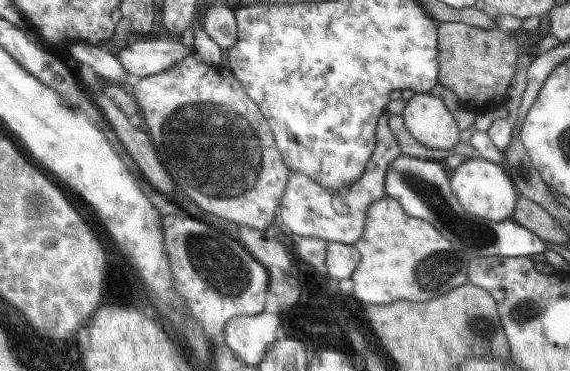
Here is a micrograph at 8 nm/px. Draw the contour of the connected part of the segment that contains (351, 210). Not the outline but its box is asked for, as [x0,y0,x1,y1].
[277,111,402,244]

